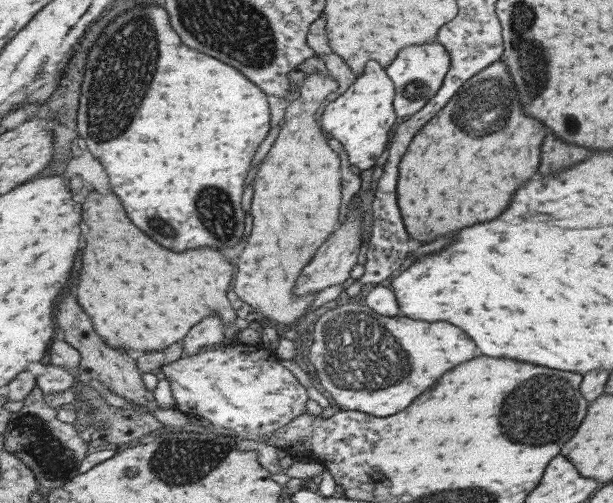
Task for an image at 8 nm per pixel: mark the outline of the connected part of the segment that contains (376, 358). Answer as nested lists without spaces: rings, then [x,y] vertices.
[[[375,287],[364,303],[342,303],[314,323],[309,361],[325,389],[321,394],[340,409],[390,417],[412,405],[412,399],[442,373],[478,355],[470,337],[454,325],[396,317],[400,315],[396,299],[391,288]]]

